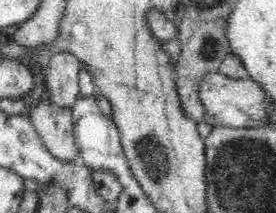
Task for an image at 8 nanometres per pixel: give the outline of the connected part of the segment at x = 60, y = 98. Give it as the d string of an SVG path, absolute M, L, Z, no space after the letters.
M59 52L53 54L48 62L46 91L49 100L57 108L74 108L80 92L81 66L74 53Z

